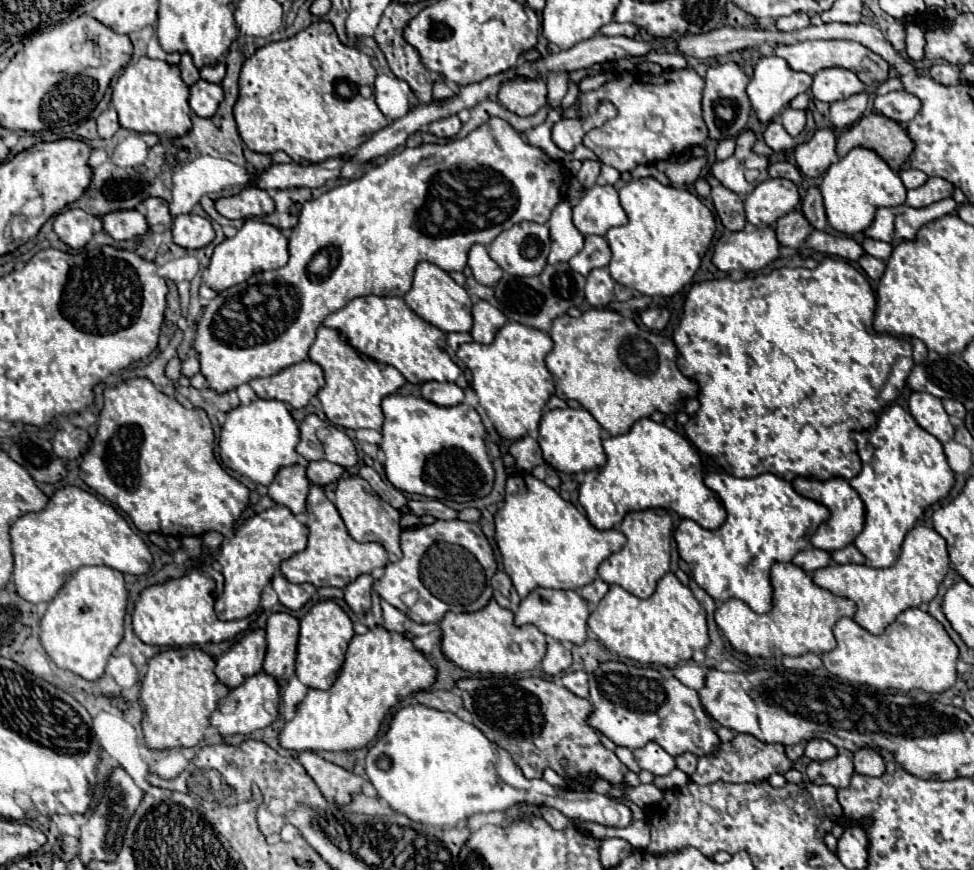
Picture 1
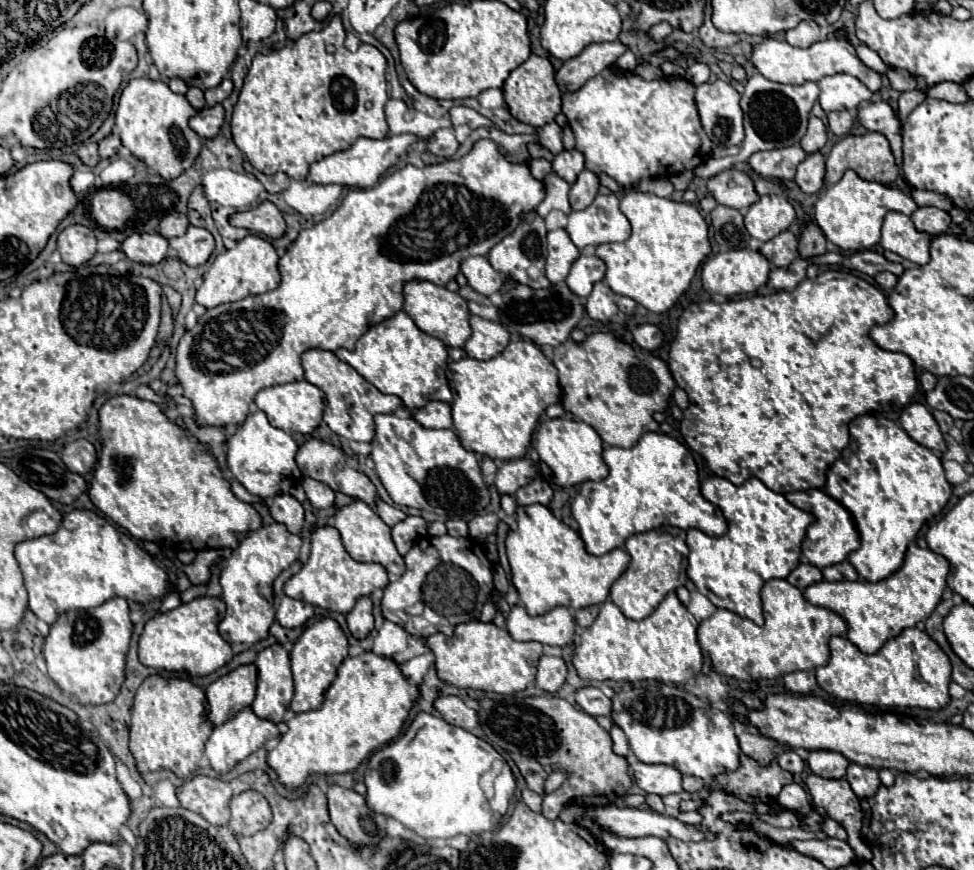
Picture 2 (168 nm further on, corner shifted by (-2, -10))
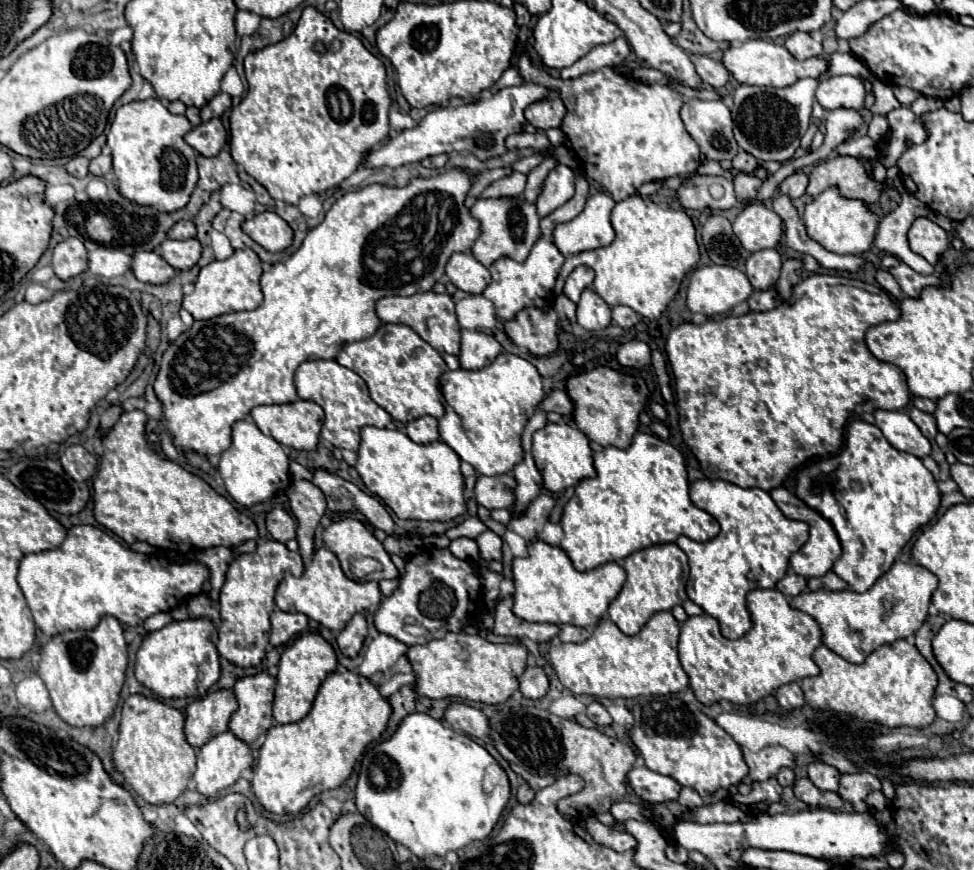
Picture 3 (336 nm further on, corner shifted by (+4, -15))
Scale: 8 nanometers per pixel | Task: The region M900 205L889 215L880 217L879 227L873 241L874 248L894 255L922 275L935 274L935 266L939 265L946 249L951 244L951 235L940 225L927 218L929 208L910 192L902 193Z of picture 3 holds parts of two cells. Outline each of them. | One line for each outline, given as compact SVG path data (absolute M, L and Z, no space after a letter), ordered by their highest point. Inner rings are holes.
M905 191L901 196L900 205L889 215L880 217L873 246L885 254L894 255L900 262L904 262L922 275L935 274L935 266L917 253L913 253L907 241L907 233L912 222L920 217L927 217L929 208L910 192Z
M920 217L912 222L907 233L908 246L932 266L939 265L946 249L951 244L951 235L940 225L927 217Z

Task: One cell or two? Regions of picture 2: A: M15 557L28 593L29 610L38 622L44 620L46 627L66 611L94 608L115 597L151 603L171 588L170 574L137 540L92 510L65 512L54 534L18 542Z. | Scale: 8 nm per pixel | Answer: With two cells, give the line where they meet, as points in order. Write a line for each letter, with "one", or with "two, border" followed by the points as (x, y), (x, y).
A: one

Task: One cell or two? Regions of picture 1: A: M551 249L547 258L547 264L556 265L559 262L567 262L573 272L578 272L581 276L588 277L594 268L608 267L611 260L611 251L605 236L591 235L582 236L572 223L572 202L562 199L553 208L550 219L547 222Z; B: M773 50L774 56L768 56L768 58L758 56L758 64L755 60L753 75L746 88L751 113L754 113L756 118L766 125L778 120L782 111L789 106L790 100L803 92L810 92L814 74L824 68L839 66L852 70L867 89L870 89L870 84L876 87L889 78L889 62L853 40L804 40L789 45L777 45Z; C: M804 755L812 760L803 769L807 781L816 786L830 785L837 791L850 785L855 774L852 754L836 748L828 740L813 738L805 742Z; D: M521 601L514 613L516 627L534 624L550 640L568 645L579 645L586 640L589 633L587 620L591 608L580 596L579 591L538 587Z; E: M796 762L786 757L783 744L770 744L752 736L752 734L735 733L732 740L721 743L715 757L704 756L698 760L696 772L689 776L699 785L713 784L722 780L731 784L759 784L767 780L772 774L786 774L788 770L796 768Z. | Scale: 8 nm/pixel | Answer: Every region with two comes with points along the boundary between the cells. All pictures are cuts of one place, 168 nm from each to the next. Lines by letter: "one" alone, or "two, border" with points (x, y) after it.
A: two, border (585, 237), (583, 239), (583, 246), (568, 262)
B: two, border (774, 55), (782, 58), (794, 71), (803, 71), (812, 76)
C: two, border (840, 750), (830, 759), (812, 761)
D: one
E: one

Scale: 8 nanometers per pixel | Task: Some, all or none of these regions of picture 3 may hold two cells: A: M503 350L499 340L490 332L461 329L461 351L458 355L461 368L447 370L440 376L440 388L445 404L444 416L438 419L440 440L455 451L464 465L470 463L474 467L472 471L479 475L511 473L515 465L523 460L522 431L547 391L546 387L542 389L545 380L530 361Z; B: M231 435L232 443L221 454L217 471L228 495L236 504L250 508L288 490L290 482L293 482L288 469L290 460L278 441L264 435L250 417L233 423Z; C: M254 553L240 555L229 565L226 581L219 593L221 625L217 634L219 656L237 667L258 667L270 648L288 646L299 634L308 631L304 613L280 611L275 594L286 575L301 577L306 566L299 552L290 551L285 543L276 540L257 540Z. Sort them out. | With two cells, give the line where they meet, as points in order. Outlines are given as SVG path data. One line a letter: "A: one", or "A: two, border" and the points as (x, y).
A: two, border (502, 352), (491, 362), (476, 370), (461, 368)
B: one
C: two, border (277, 608), (269, 617), (268, 645), (270, 647)

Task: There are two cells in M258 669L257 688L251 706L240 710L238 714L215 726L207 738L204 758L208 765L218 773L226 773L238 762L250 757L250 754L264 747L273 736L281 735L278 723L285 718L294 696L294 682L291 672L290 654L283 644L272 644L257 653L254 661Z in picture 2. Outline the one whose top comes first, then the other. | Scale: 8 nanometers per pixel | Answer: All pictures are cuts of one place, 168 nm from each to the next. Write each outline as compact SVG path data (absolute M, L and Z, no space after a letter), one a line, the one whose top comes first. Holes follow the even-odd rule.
M272 644L257 653L257 688L252 710L258 717L279 723L294 696L290 654L283 644Z
M248 706L240 710L229 721L214 727L212 734L207 738L204 758L206 761L207 758L210 760L207 764L215 771L226 773L233 769L233 766L237 765L238 762L249 758L250 754L264 747L266 741L277 735L281 735L278 723L270 721L268 718L258 717L251 706Z

